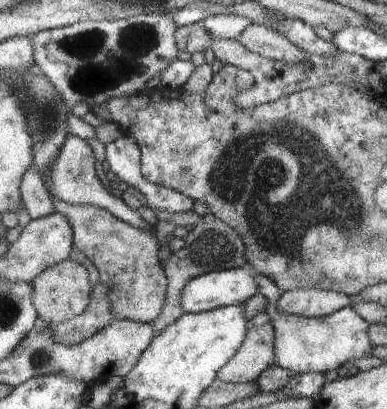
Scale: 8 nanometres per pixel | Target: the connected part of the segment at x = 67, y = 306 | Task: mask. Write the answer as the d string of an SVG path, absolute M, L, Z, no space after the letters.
M67 259L50 269L32 283L35 289L35 306L44 321L49 324L61 324L84 314L91 307L91 297L94 286L90 281L88 269L74 261Z

